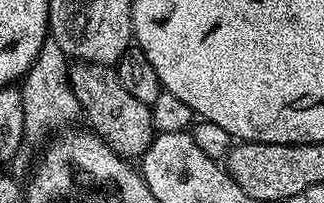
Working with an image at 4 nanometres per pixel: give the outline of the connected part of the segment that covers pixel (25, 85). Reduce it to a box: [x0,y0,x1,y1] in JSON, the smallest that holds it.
[21,36,81,140]

